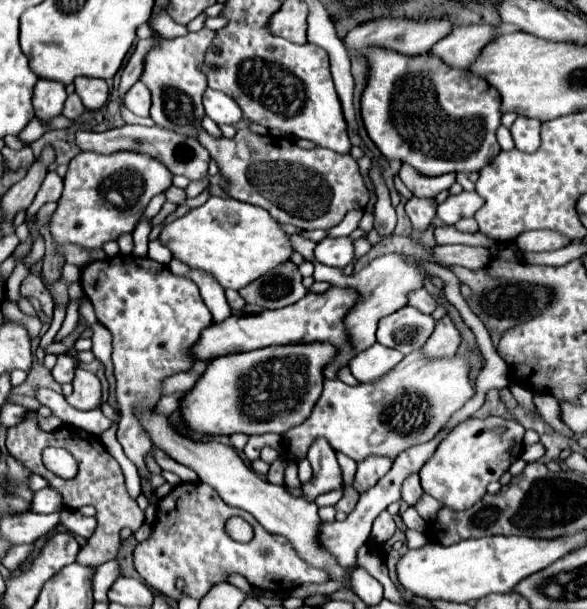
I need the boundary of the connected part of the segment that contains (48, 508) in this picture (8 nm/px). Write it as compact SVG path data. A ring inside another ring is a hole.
M53 488L37 490L33 494L33 504L29 506L29 510L37 512L37 514L53 514L53 512L59 512L61 508L63 508L61 494L55 492Z

